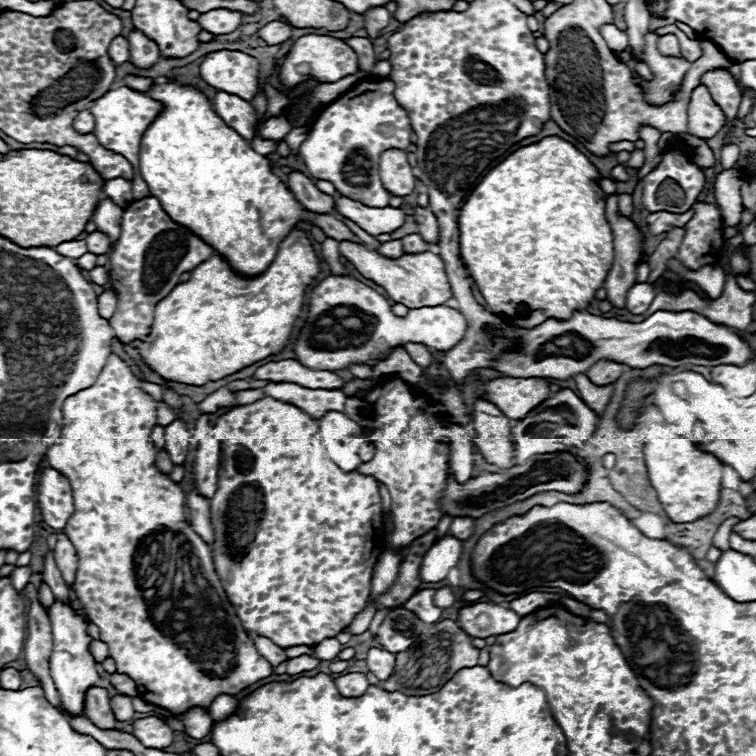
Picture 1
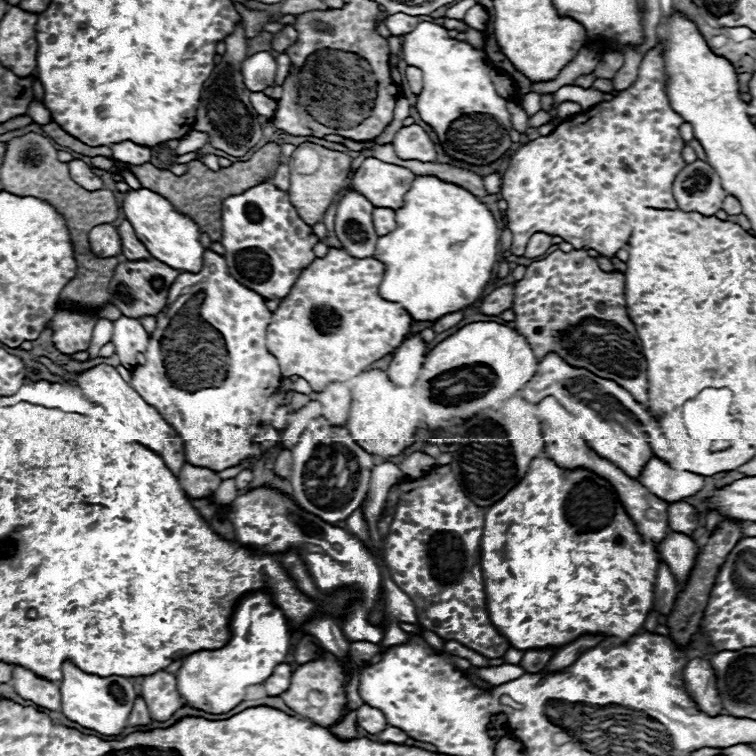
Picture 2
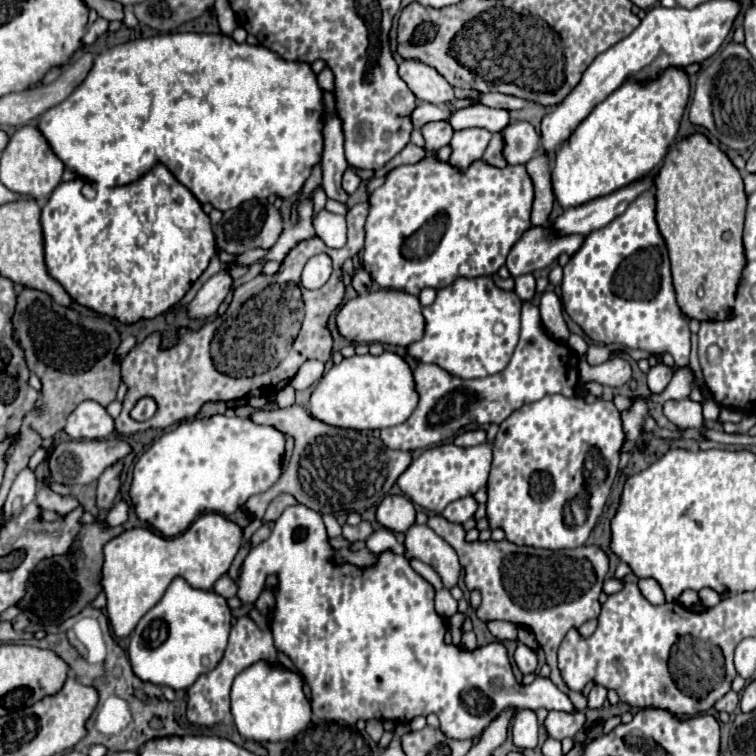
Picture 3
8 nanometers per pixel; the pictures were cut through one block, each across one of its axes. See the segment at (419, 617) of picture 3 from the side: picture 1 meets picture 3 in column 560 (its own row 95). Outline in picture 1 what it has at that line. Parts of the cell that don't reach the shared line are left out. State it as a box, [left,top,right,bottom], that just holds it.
[688,86,726,140]

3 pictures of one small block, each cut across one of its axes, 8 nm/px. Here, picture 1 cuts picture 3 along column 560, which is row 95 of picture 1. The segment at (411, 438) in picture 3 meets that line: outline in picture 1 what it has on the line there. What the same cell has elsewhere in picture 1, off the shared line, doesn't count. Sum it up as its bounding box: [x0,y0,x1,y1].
[300,78,410,206]

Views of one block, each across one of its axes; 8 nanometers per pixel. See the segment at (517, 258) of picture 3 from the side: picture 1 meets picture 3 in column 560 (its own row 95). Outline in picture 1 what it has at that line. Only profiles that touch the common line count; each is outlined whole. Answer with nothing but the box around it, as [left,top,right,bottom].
[200,50,260,102]

